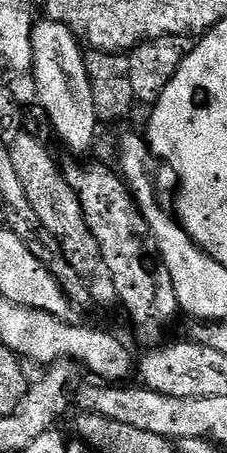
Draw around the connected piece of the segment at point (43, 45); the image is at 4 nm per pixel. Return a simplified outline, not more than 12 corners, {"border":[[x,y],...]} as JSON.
{"border":[[44,18],[31,29],[39,103],[83,157],[101,120],[79,36]]}

